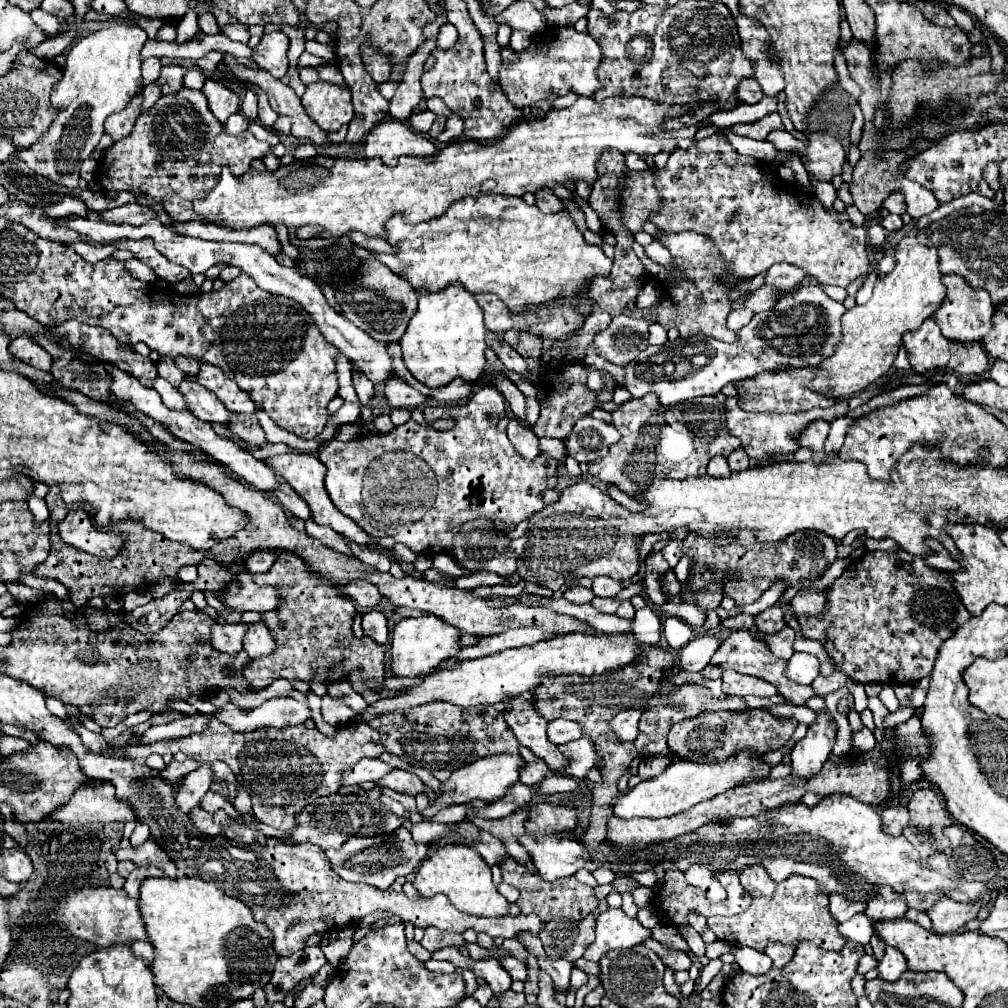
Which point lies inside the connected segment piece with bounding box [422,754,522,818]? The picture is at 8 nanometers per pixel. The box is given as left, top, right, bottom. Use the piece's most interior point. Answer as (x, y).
(487, 779)

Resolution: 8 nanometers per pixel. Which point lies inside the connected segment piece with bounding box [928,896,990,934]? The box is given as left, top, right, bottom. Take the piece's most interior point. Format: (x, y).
(946, 914)

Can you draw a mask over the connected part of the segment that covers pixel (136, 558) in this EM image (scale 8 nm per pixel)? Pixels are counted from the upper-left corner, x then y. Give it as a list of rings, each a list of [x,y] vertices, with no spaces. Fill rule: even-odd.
[[[50,486],[50,492],[46,496],[46,504],[48,504],[48,512],[50,512],[52,548],[50,548],[50,556],[40,566],[36,566],[34,574],[60,580],[70,590],[70,598],[72,598],[74,606],[84,606],[92,596],[124,596],[132,590],[148,590],[162,576],[172,578],[172,572],[178,572],[178,570],[166,570],[166,568],[184,566],[182,562],[174,560],[174,556],[178,556],[178,552],[176,552],[178,544],[168,544],[168,540],[166,540],[166,544],[148,544],[148,542],[152,542],[152,538],[156,542],[156,534],[152,534],[150,530],[136,530],[136,522],[120,522],[122,534],[128,536],[130,542],[126,546],[126,552],[122,556],[116,556],[114,560],[100,560],[100,558],[94,558],[86,552],[80,552],[78,548],[66,546],[64,540],[58,538],[56,524],[60,524],[64,520],[68,510],[66,510],[66,502],[56,494],[54,486]],[[168,546],[172,546],[170,550],[174,552],[174,554],[170,554],[170,562],[166,562]]]

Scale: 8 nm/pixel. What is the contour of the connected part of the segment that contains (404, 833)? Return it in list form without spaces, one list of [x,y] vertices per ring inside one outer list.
[[[398,828],[394,834],[366,838],[364,846],[362,846],[362,840],[356,838],[354,864],[350,864],[350,854],[348,856],[338,856],[336,854],[336,856],[330,856],[330,858],[334,858],[332,860],[332,868],[338,874],[342,874],[346,880],[350,880],[350,882],[366,882],[366,884],[372,884],[376,888],[388,888],[398,876],[410,876],[410,874],[414,874],[418,870],[418,866],[422,864],[422,860],[426,858],[426,854],[428,854],[428,846],[426,844],[414,842],[412,836],[410,836],[410,832],[406,828]]]

